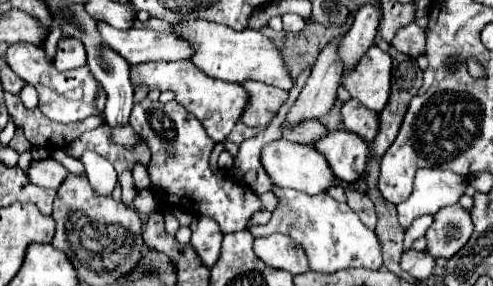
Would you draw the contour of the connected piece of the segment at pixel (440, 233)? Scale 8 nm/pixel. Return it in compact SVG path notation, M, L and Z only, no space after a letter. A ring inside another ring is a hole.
M458 204L434 214L434 224L426 232L426 252L432 256L454 256L472 236L472 220Z

